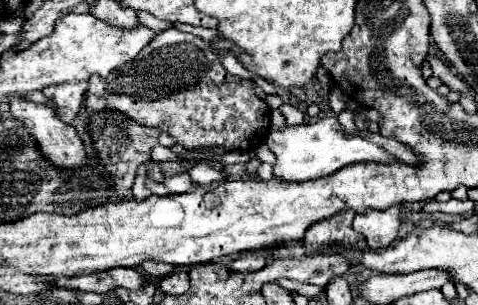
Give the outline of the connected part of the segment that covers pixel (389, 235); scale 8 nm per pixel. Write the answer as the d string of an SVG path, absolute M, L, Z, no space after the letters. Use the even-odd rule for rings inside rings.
M392 205L384 211L366 209L354 217L354 229L366 237L370 249L382 249L396 241L402 223L402 205Z

